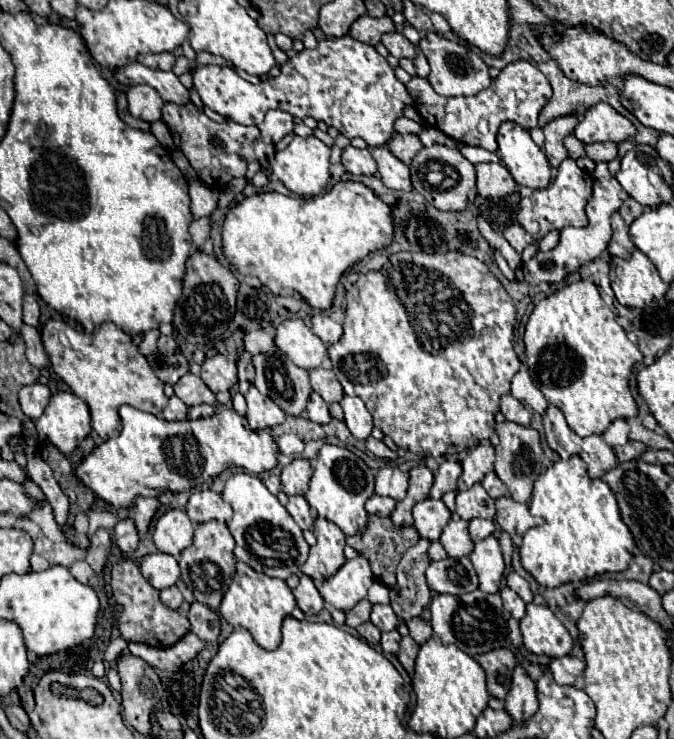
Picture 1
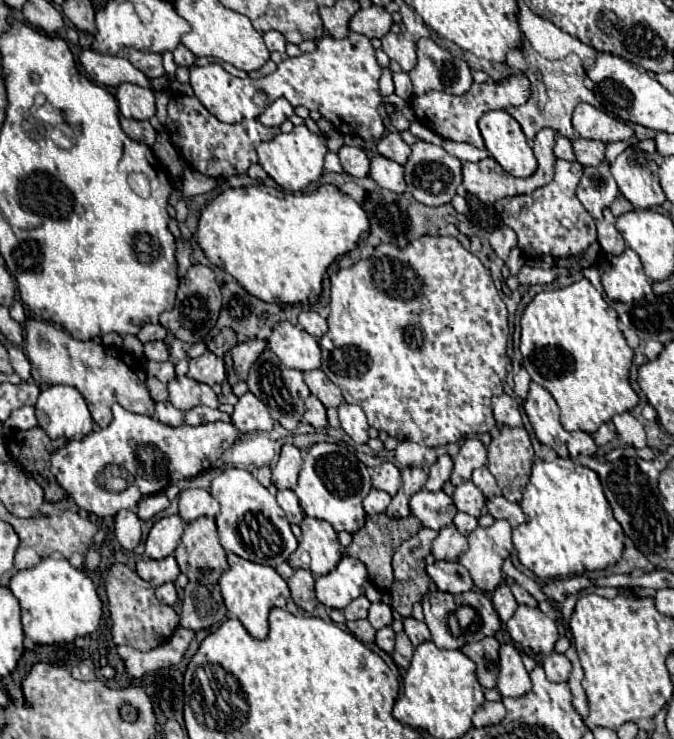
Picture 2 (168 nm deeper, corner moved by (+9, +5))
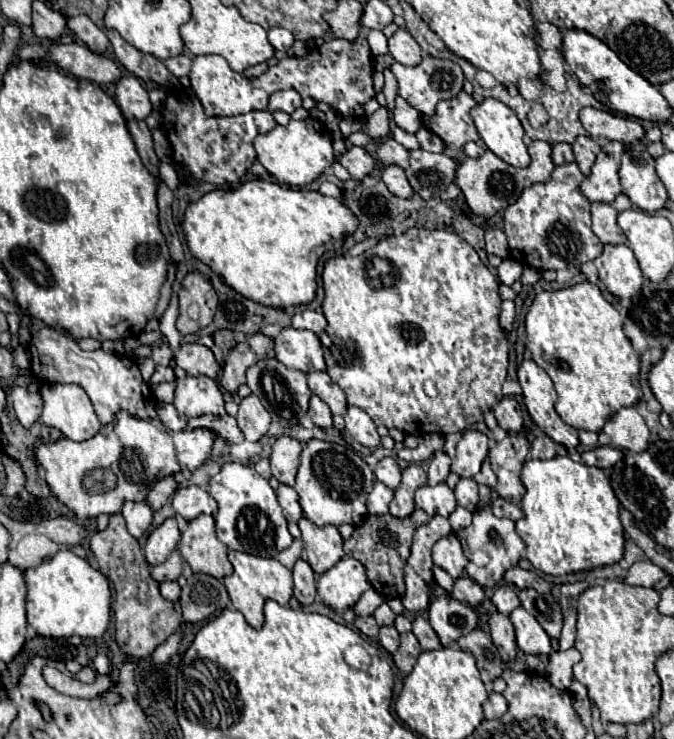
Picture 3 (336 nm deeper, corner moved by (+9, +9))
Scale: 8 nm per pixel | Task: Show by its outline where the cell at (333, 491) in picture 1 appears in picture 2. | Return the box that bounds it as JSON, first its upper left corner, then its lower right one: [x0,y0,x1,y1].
[294,443,372,533]

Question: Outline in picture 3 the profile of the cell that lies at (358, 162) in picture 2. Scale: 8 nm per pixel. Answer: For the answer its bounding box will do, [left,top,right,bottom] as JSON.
[338,147,374,181]

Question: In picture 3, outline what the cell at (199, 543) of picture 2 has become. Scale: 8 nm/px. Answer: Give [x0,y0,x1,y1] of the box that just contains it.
[178,515,232,579]

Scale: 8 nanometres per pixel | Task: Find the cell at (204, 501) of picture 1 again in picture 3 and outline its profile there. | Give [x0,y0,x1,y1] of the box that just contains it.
[172,485,218,521]

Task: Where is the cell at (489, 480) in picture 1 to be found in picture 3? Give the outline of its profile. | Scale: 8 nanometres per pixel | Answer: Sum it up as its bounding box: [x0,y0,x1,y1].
[474,461,496,489]

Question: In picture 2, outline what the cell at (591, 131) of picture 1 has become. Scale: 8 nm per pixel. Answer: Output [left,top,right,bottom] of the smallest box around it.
[572,103,634,143]

